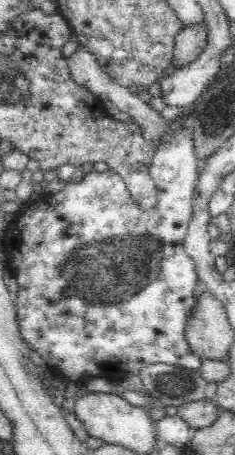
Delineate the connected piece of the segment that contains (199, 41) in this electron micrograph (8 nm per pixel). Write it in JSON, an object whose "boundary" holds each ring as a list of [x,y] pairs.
{"boundary":[[[205,20],[198,25],[184,25],[175,37],[173,65],[181,68],[192,63],[206,49],[208,32]]]}

